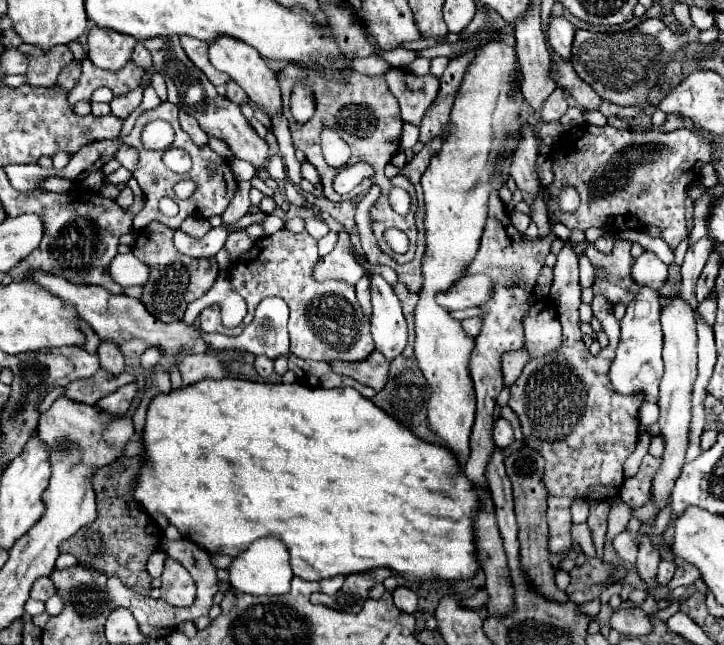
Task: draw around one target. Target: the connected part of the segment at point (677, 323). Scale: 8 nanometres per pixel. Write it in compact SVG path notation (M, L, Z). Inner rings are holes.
M680 293L668 295L662 313L662 331L664 331L664 377L660 383L660 427L662 437L666 439L664 461L652 481L652 497L658 501L660 509L666 503L666 497L672 491L676 477L684 465L684 445L688 441L688 421L690 421L690 393L696 379L696 319L692 313L692 305L680 297Z

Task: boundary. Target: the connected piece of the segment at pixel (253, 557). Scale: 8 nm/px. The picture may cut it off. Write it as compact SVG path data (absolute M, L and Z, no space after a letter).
M260 539L254 541L244 553L240 553L234 563L230 565L230 587L250 593L250 595L282 595L288 593L290 581L292 581L292 569L288 563L288 551L284 549L284 543L278 539Z

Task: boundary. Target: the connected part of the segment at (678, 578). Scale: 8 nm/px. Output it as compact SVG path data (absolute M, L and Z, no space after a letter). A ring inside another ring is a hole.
M678 561L676 573L674 573L672 581L668 583L668 589L672 591L678 585L692 585L698 577L700 577L700 573L696 573L696 569L692 569L692 565L684 565L684 561Z

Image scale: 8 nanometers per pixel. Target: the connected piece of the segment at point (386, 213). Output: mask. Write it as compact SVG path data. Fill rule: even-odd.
M290 63L290 65L284 67L282 73L280 73L280 89L282 89L284 117L290 121L290 131L292 131L294 147L300 149L300 151L306 155L306 159L318 169L318 173L320 173L320 177L322 177L324 193L326 193L326 197L328 197L330 201L354 199L358 193L366 193L366 191L372 187L372 183L380 185L382 197L380 197L380 201L376 203L374 213L372 213L372 215L374 215L374 217L372 217L372 221L374 221L374 223L372 223L372 229L374 229L374 233L376 233L376 237L378 237L380 249L382 249L386 255L390 255L392 259L396 259L398 263L408 263L408 261L412 261L412 259L414 259L414 253L416 253L416 237L418 237L416 219L414 219L416 209L418 209L416 191L414 191L414 185L412 185L404 175L396 175L396 177L392 177L392 179L388 179L388 177L384 175L386 163L388 163L388 161L394 157L394 153L400 149L400 133L402 133L402 123L404 123L402 117L400 117L400 109L398 109L398 105L396 105L396 99L392 97L390 89L388 89L388 85L386 85L386 81L384 81L384 77L382 77L382 75L378 75L378 77L366 77L366 75L356 73L356 71L348 71L348 73L344 75L342 81L336 81L336 79L328 79L320 69L314 69L314 67L312 67L310 73L306 73L306 75L304 75L304 71L306 71L306 67L302 67L302 65L298 65L298 63ZM298 77L306 77L308 83L310 83L312 89L314 89L314 95L316 95L316 113L314 113L314 117L312 117L308 123L304 123L304 125L296 123L296 121L292 119L290 105L288 105L290 93L292 93L292 85L294 85L294 81L296 81ZM326 125L328 125L328 127L334 127L336 131L340 131L340 137L352 147L352 157L350 157L350 161L346 163L346 167L350 167L350 165L354 165L354 163L358 163L358 161L364 161L364 163L370 163L372 169L374 169L374 175L372 175L370 179L362 181L362 183L360 183L354 191L350 191L348 195L338 195L338 193L332 189L332 179L334 179L334 177L338 175L338 171L344 169L344 167L336 167L336 169L334 169L334 167L326 165L326 161L324 161L324 157L322 157L322 151L320 151L320 129L326 127ZM392 187L402 187L402 189L406 189L406 191L410 193L410 197L412 197L412 209L410 209L408 215L398 215L398 213L390 207L390 203L388 203L388 193L390 193ZM390 227L396 227L396 229L402 229L402 231L408 233L408 237L410 237L410 249L408 249L404 255L398 255L396 251L392 251L392 249L388 247L388 243L386 243L386 239L384 239L384 231L390 229Z

